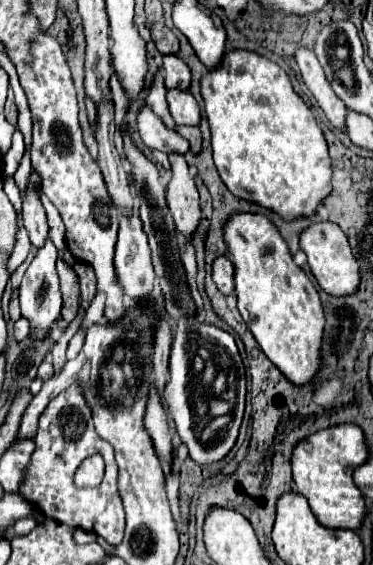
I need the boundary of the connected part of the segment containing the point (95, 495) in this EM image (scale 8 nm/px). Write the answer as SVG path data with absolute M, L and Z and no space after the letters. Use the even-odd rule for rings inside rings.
M70 386L50 402L40 418L34 442L36 450L32 454L26 480L20 486L20 494L30 500L34 508L42 510L44 516L72 528L94 532L108 544L118 546L124 534L124 506L116 492L118 466L114 462L114 448L96 434L92 414L84 402L80 386ZM92 454L102 454L106 462L104 480L96 488L78 488L74 484L74 472Z

